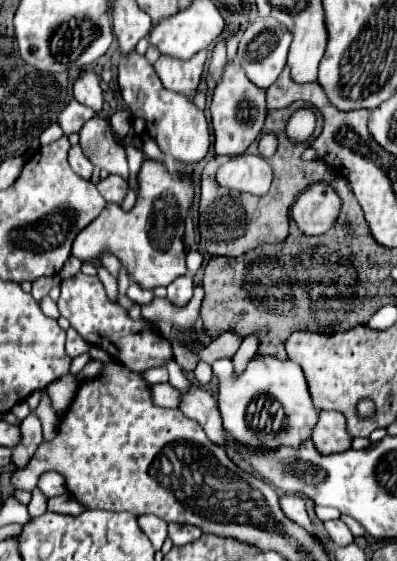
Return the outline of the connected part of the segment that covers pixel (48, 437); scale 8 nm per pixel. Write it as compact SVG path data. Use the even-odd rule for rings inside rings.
M43 389L38 407L35 409L36 415L42 424L42 433L44 441L51 441L57 434L58 417L55 415L51 406L47 389Z

